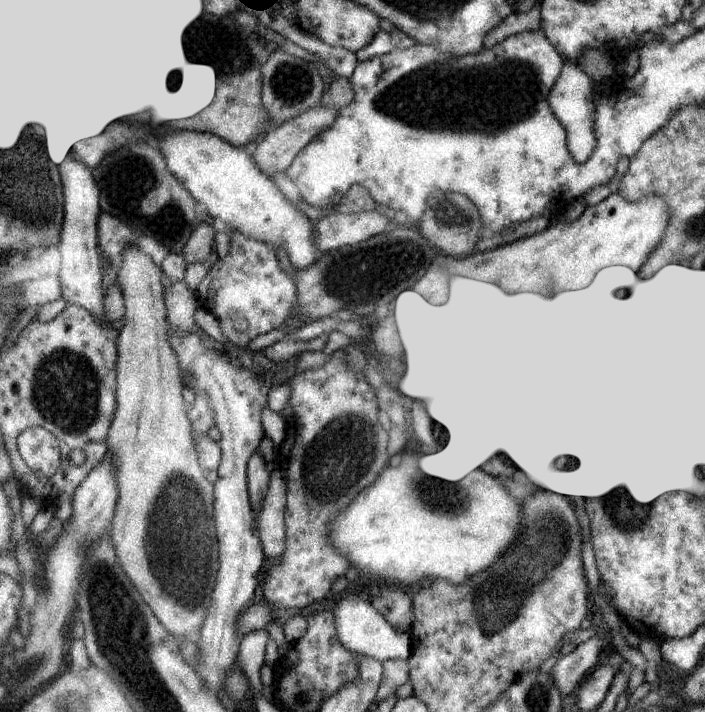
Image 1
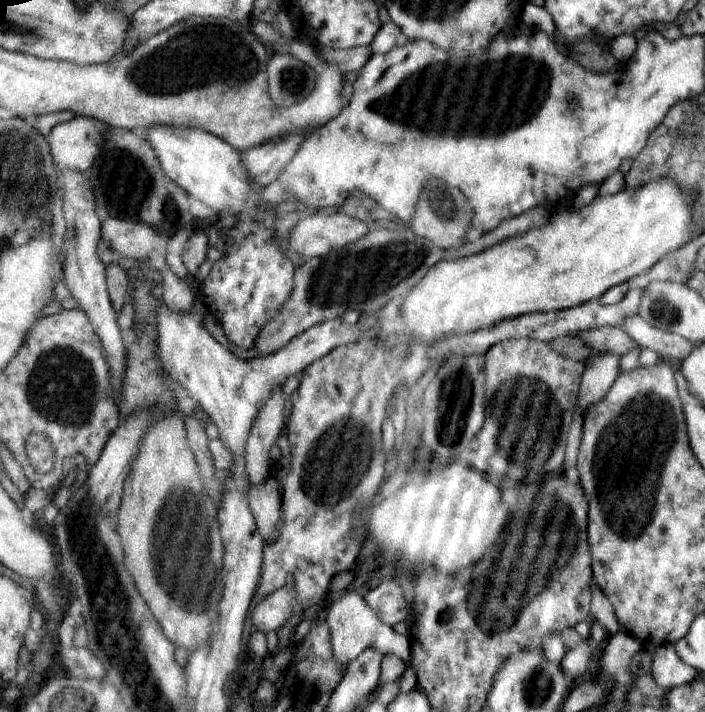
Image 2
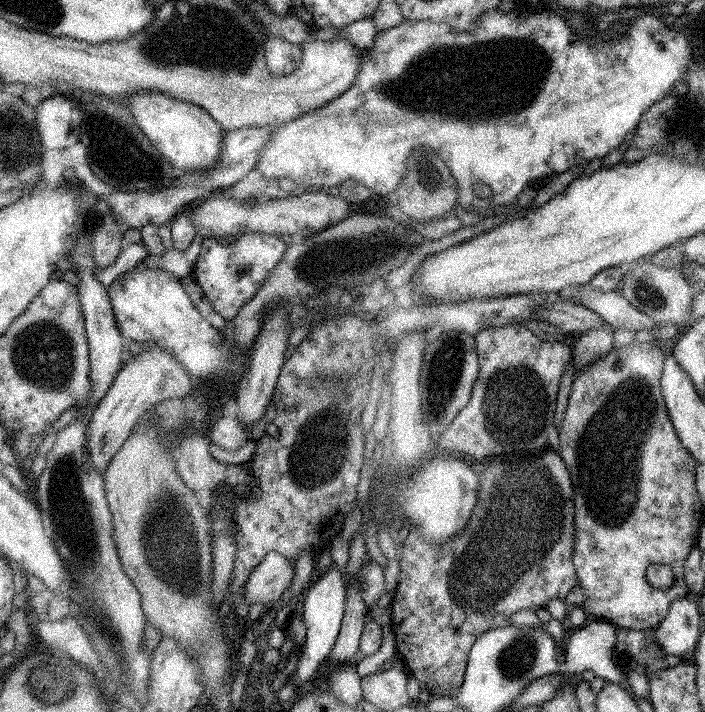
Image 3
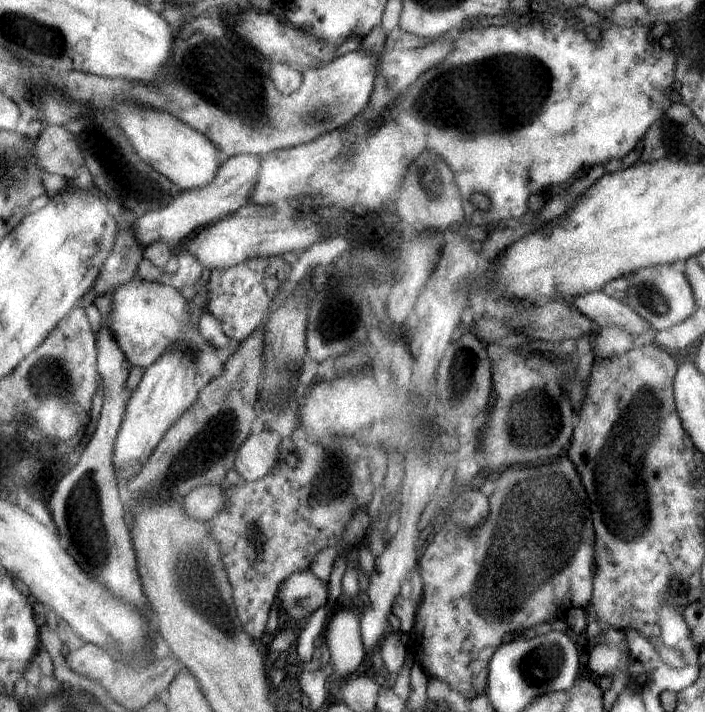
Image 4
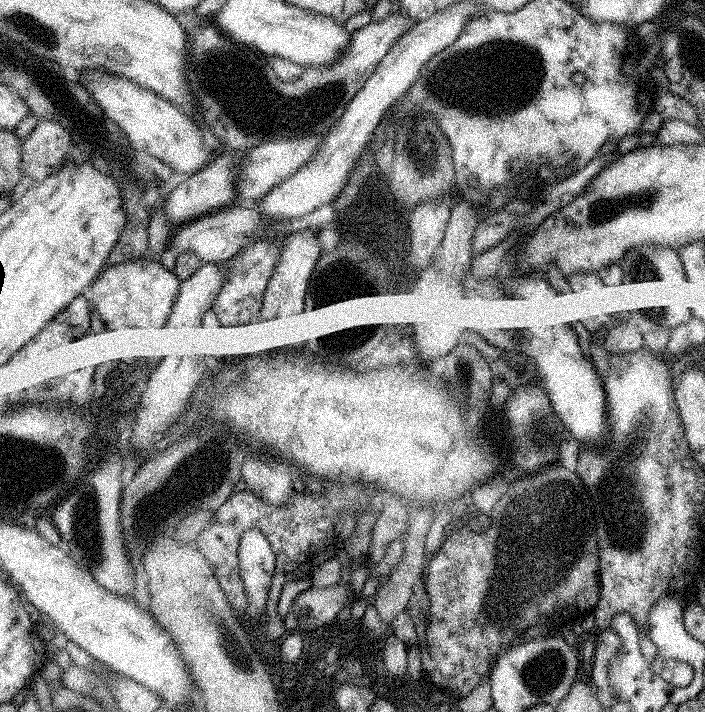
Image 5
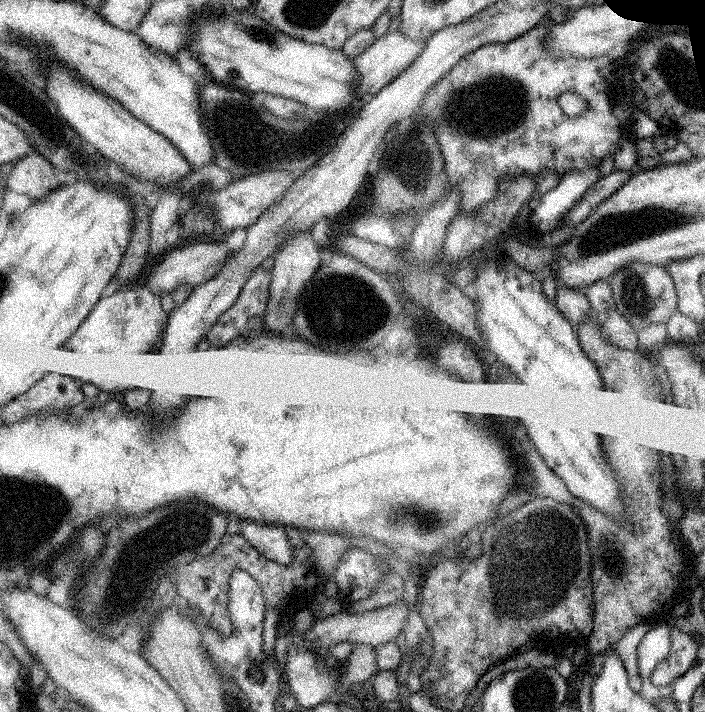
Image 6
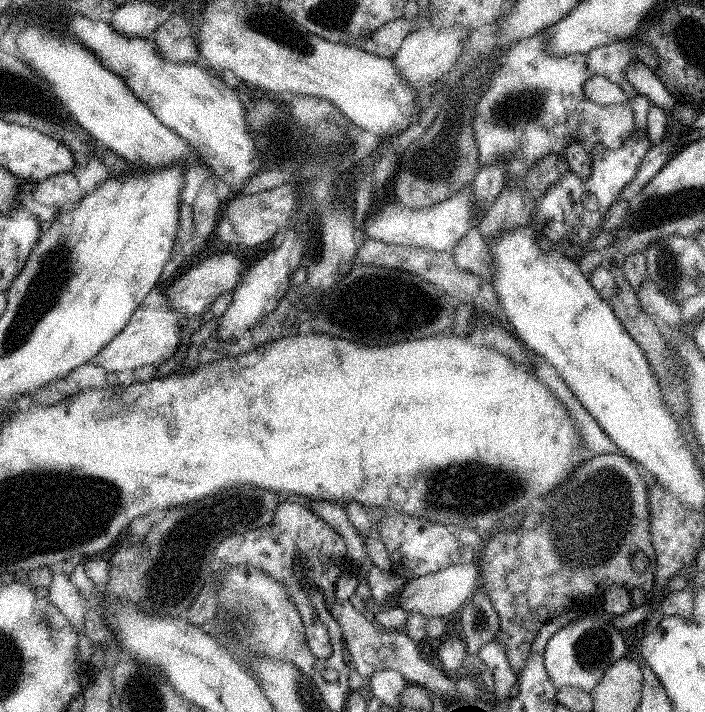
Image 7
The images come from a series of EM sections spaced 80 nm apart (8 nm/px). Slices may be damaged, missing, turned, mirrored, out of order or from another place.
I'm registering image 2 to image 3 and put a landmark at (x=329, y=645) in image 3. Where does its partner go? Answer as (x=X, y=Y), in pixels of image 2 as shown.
(x=350, y=666)

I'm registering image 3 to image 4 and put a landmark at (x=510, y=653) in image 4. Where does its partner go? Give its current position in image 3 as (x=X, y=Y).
(x=489, y=637)

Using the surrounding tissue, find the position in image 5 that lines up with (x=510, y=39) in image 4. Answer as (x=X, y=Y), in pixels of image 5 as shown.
(x=508, y=24)

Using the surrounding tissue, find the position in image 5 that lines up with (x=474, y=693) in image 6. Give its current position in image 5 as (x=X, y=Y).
(x=484, y=664)

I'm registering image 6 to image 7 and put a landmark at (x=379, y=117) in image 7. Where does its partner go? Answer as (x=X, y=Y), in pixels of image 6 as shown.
(x=351, y=115)

